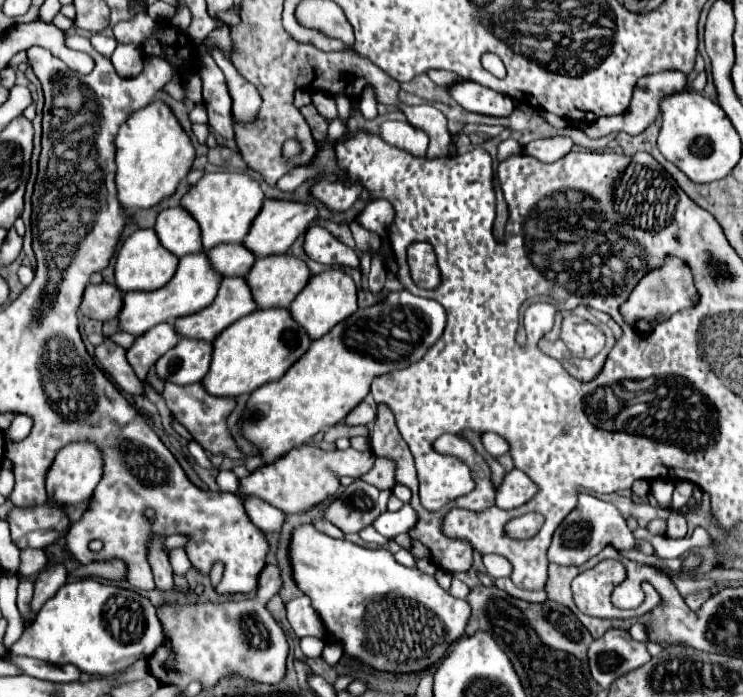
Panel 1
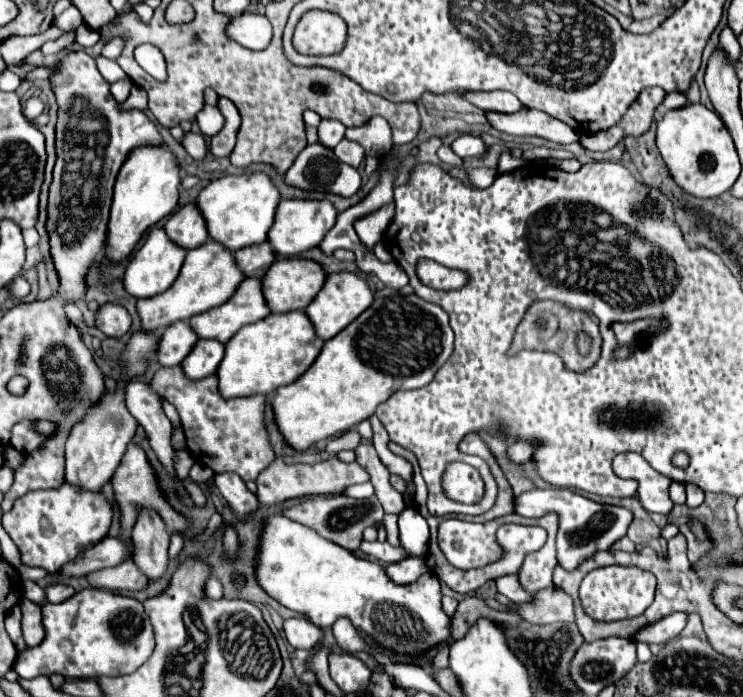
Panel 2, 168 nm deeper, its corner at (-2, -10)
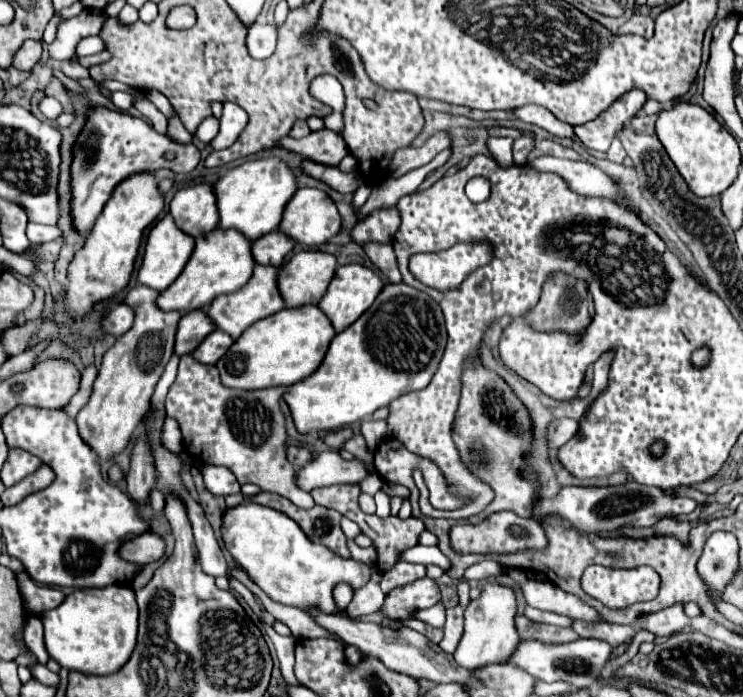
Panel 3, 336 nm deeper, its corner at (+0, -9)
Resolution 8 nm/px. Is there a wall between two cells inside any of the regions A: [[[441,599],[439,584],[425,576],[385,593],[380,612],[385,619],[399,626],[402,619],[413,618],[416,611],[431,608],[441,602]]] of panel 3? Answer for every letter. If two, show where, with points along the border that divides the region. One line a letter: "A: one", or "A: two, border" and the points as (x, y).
A: one

